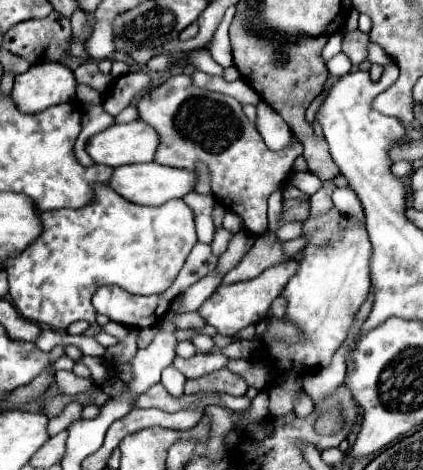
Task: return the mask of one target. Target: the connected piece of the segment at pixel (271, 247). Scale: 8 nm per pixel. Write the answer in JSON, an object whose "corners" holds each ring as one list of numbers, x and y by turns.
{"corners":[[267,231,263,237,258,237,250,251,241,259,237,267,229,271,222,280,223,285,229,285,242,280,257,277,266,268,283,261,283,247,274,233]]}

